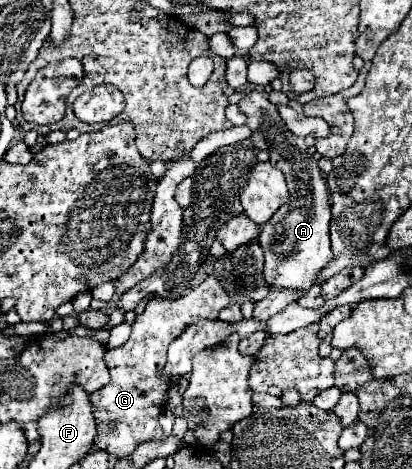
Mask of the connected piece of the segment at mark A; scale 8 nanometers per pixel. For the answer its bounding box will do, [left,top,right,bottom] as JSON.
[238,93,332,289]

